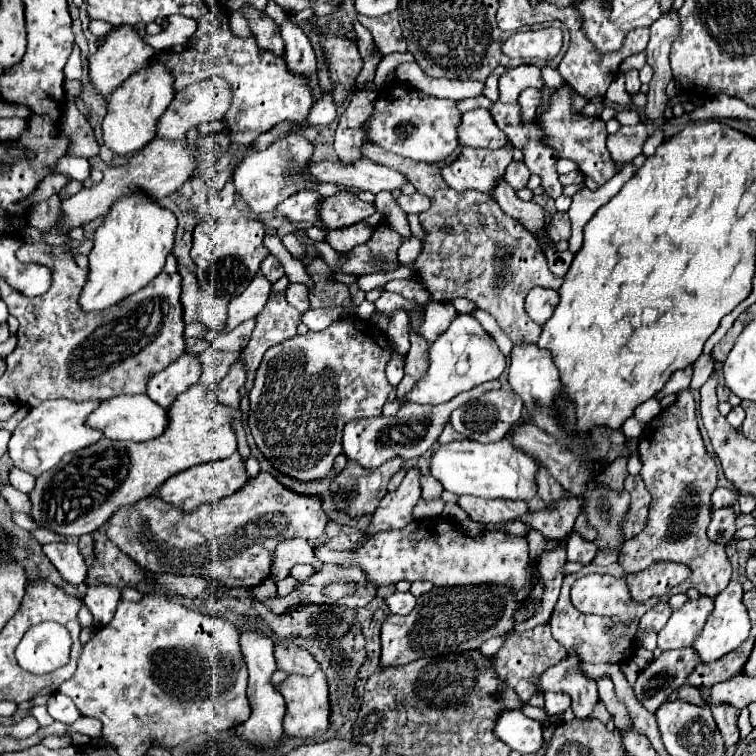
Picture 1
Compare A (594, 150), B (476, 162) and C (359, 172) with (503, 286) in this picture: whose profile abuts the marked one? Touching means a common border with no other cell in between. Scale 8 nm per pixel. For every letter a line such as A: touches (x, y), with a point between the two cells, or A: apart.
A: apart
B: touches (462, 191)
C: touches (400, 173)

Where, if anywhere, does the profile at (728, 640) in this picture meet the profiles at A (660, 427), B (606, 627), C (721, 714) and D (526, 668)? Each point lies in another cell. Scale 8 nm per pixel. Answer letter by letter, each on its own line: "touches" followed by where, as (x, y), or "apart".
A: touches (724, 588)
B: apart
C: apart
D: apart

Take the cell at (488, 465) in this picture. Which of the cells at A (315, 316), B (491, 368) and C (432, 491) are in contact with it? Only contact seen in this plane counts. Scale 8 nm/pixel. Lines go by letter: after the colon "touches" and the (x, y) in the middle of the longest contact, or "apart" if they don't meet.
A: apart
B: apart
C: touches (438, 480)

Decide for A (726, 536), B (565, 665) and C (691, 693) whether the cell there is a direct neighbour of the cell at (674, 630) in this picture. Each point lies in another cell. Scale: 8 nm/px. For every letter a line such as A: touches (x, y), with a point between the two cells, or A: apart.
A: apart
B: apart
C: apart

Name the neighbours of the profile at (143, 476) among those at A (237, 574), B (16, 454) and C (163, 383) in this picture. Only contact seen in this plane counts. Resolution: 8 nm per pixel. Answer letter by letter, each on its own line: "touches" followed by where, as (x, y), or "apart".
A: touches (126, 506)
B: touches (67, 453)
C: touches (182, 392)

